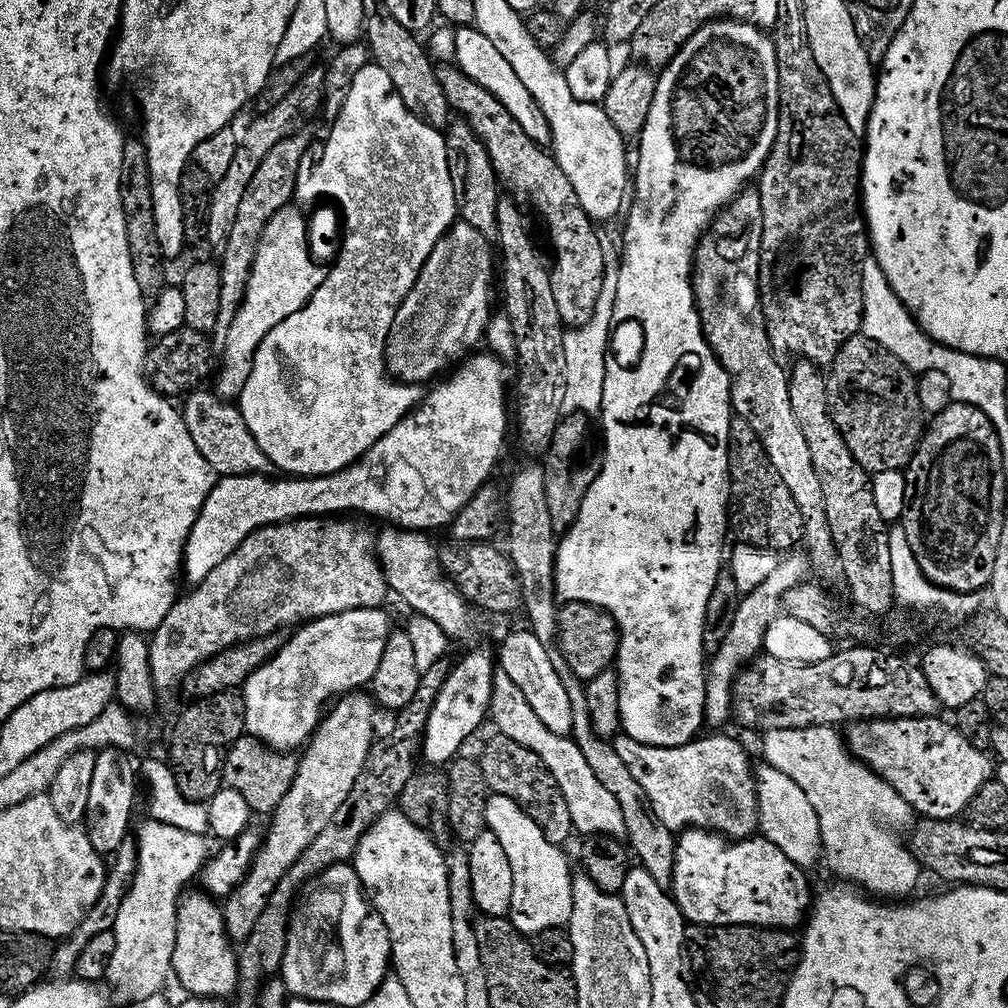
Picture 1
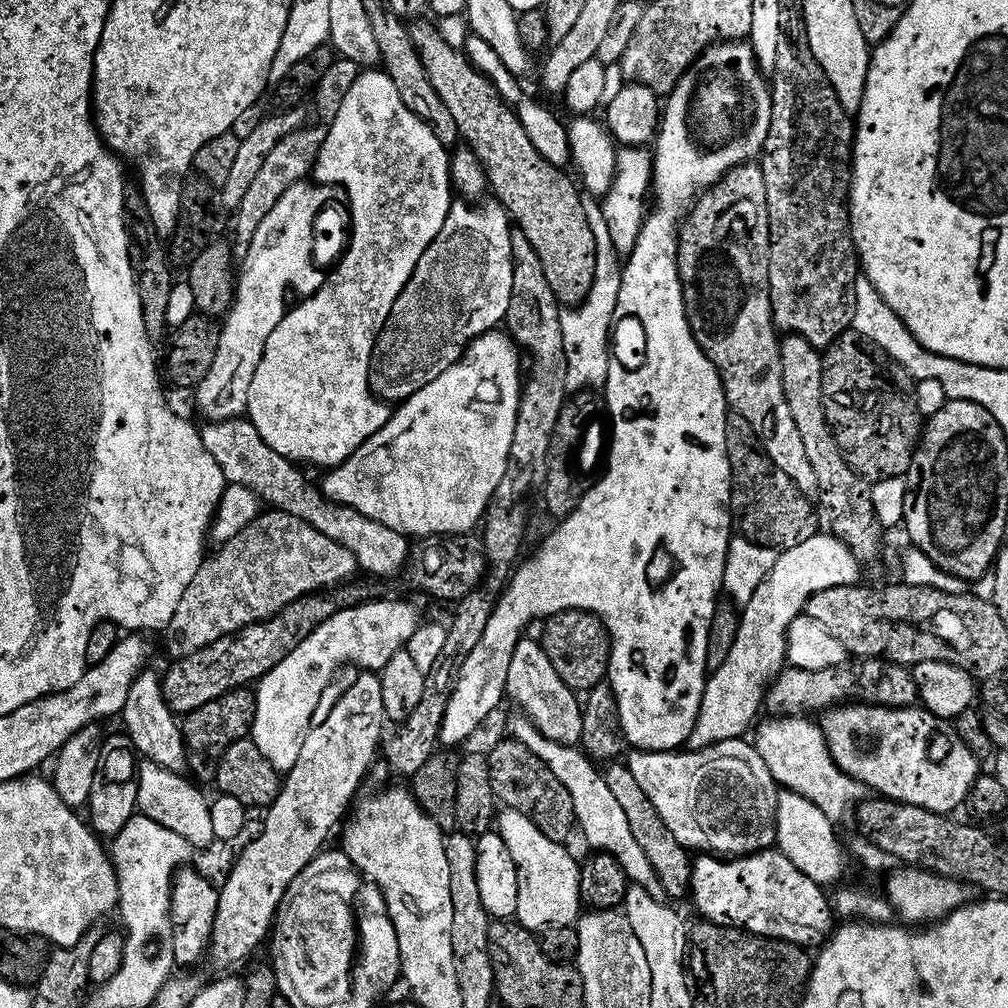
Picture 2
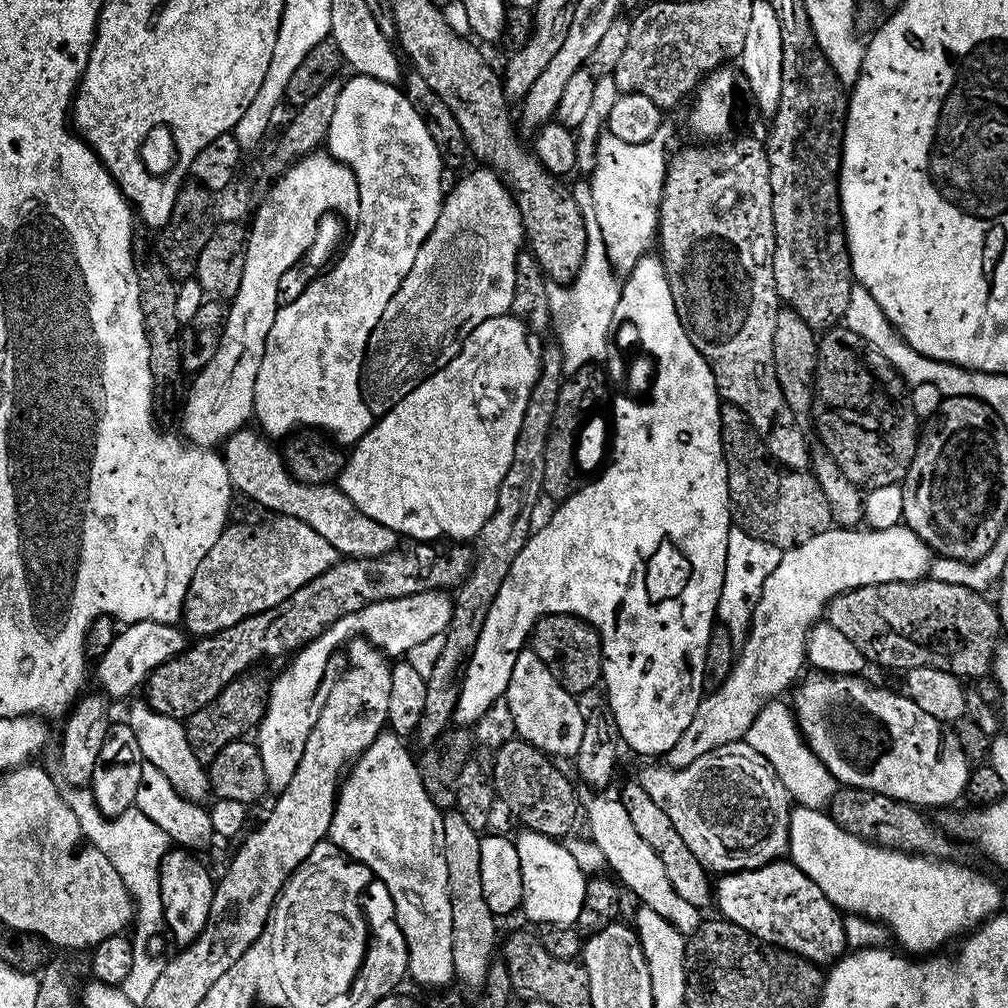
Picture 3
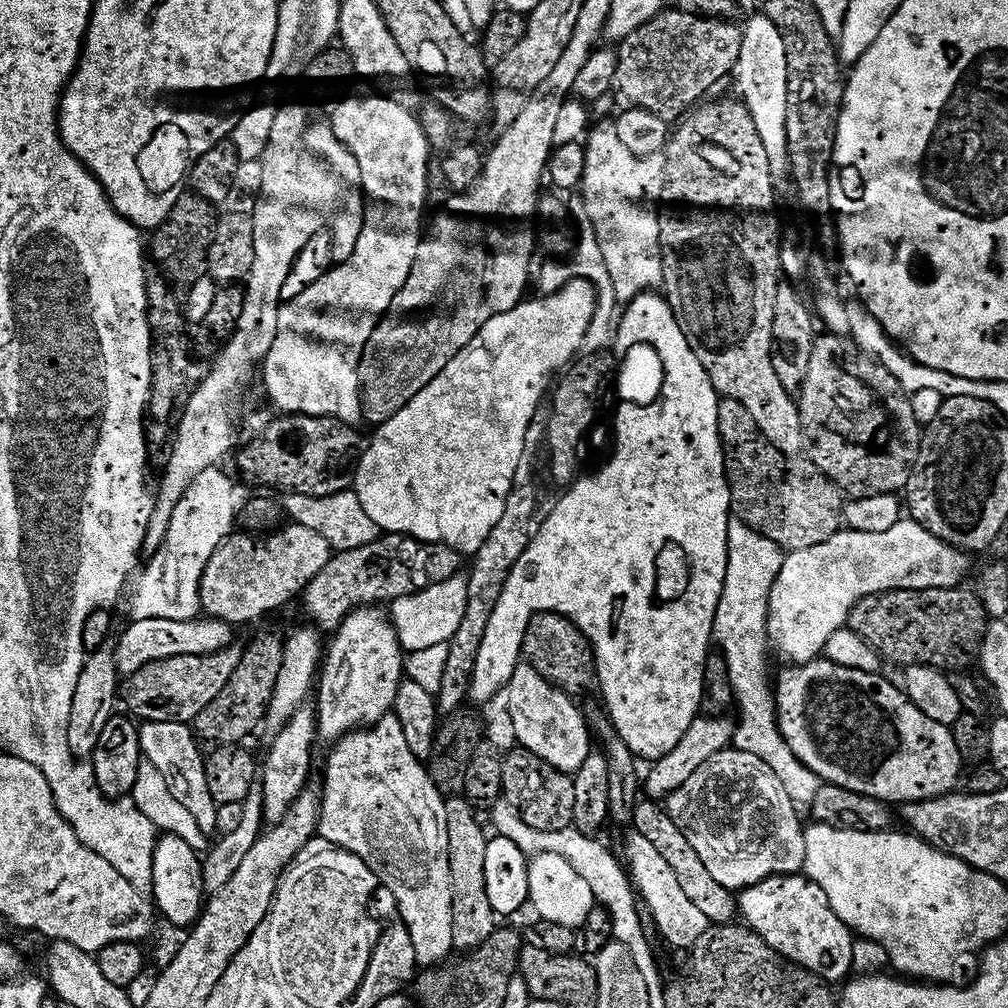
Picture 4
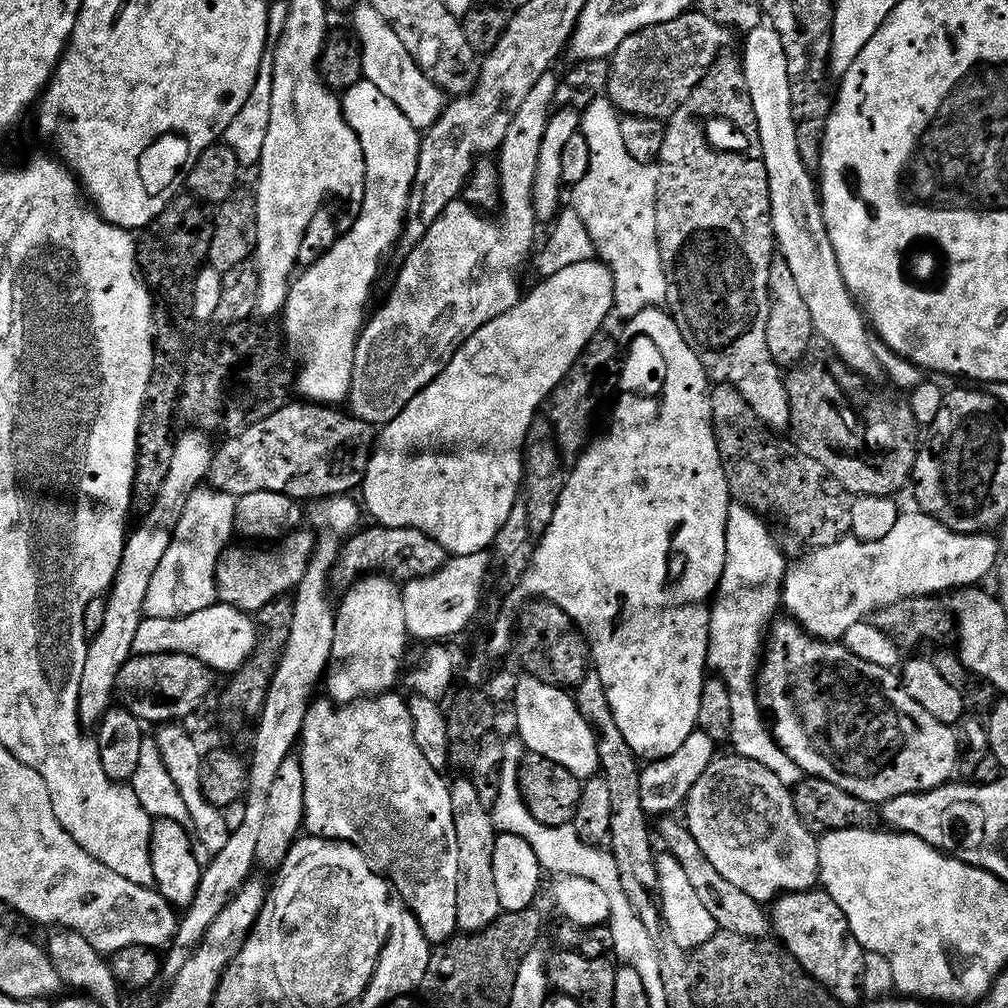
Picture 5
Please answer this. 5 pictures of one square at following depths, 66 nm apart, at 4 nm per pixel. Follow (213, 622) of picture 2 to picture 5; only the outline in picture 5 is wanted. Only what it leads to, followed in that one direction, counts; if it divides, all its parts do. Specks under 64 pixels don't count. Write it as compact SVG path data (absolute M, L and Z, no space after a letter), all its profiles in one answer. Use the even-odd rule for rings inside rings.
M305 530L289 532L271 546L229 546L220 554L216 564L216 590L219 599L230 607L255 614L266 602L287 597L300 587L302 578L316 553L317 537Z

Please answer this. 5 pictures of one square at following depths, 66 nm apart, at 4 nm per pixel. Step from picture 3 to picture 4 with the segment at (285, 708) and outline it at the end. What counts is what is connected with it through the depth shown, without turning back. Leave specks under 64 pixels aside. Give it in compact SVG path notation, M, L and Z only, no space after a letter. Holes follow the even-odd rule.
M454 574L446 582L429 584L426 588L411 592L406 598L391 601L390 619L396 628L401 649L411 654L452 640L458 632L459 623L462 622L462 614L466 612L467 597L467 575ZM308 710L297 711L292 721L275 733L273 740L276 741L268 752L268 758L262 762L264 819L269 825L274 825L282 818L286 818L290 806L294 806L296 799L309 785L307 782L308 775L312 772L312 738L314 740L318 734L313 713L309 712Z

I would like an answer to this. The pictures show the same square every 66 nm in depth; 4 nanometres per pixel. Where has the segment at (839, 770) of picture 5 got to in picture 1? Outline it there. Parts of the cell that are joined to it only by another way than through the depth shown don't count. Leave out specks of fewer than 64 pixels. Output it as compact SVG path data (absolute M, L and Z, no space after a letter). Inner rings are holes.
M857 720L847 725L846 745L856 760L879 775L909 804L913 813L929 820L959 817L968 807L968 797L990 779L989 757L970 746L955 723L949 721Z

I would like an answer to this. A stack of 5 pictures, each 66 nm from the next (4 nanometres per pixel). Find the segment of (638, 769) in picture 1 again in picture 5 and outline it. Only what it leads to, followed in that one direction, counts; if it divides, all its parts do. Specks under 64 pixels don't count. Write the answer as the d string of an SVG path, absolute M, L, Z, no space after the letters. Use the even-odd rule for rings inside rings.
M718 756L691 787L684 803L685 810L684 824L710 864L724 880L755 901L766 904L786 892L806 892L817 887L820 876L819 839L801 822L789 785L781 782L773 771L745 759Z

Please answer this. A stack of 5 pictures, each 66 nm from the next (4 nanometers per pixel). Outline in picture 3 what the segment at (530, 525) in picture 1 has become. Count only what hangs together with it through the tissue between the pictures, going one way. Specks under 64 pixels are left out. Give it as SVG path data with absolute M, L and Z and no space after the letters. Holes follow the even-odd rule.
M638 782L626 785L623 792L620 793L620 799L626 810L628 810L637 833L660 856L660 860L666 868L668 880L674 886L678 896L683 898L685 902L692 904L692 906L703 909L704 904L707 900L709 903L712 896L712 882L709 882L709 880L711 881L709 873L706 872L698 862L698 858L692 854L688 845L680 837L668 814L652 801L648 792Z

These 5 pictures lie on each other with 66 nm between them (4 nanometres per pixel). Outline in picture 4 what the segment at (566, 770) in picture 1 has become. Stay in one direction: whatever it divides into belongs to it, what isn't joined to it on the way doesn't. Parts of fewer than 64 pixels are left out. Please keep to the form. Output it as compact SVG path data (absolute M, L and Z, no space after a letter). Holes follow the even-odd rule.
M635 830L629 834L624 844L624 862L633 887L651 913L653 925L658 928L661 936L672 947L689 951L709 928L709 920L685 895L676 873L652 843Z

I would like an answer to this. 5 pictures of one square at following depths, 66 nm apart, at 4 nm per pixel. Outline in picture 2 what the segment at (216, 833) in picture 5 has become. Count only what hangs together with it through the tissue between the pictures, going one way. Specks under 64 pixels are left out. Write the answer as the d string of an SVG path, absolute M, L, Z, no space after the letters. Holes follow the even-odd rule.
M143 671L133 682L122 713L122 721L124 720L125 726L128 727L126 735L132 740L135 751L143 759L153 760L158 766L171 772L183 773L188 767L188 751L184 746L182 724L177 713L172 712L164 700L161 681L157 677L155 680L150 672Z

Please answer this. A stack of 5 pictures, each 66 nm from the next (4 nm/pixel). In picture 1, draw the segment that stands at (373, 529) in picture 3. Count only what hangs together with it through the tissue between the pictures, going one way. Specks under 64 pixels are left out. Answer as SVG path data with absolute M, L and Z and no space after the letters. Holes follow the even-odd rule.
M197 389L182 406L182 415L190 436L199 453L206 458L212 471L219 477L267 475L272 468L265 451L258 446L257 439L246 426L245 418L235 405L223 402L213 391ZM388 528L377 541L374 551L381 564L388 589L404 600L417 615L430 618L442 628L450 640L464 638L472 628L472 611L469 601L447 578L440 566L439 547L421 533Z

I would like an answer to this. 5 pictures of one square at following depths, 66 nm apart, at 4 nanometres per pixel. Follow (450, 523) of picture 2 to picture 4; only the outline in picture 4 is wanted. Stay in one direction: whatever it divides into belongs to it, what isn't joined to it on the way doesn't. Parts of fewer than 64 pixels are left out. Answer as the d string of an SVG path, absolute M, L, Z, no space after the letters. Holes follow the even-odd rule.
M572 278L564 288L558 290L553 296L537 298L538 300L525 299L514 310L510 310L506 314L498 314L498 318L490 318L490 322L486 322L486 326L482 326L482 330L478 330L475 338L452 359L450 366L446 366L446 370L442 370L442 374L438 374L438 378L434 378L434 382L430 382L414 398L410 398L410 402L406 402L406 406L402 406L402 410L398 410L398 414L394 414L394 418L383 421L377 427L380 429L373 434L369 444L367 441L366 447L360 453L360 463L356 465L354 473L354 491L359 502L362 502L362 510L370 516L371 521L377 523L381 533L412 536L425 545L444 544L452 551L461 554L467 554L467 552L475 554L482 546L482 542L486 542L486 538L490 538L490 530L494 530L494 526L498 526L498 521L502 519L502 513L506 510L506 498L510 498L510 490L512 483L516 480L518 466L526 458L524 450L526 430L533 418L536 417L537 412L541 411L543 404L540 403L543 400L545 403L546 397L553 387L551 384L556 372L563 373L581 353L583 339L586 338L586 332L595 316L596 296L595 286L590 280Z

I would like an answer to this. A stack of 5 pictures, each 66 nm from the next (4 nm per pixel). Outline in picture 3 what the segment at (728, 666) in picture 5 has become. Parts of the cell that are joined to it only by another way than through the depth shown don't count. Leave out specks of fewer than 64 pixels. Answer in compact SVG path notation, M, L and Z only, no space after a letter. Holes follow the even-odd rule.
M733 527L726 554L726 582L722 586L718 613L719 623L730 632L733 640L737 642L747 640L748 632L752 629L756 607L762 598L762 590L766 582L770 582L770 574L778 570L784 553L785 549L770 546L766 542L758 542L758 538L750 538L750 534ZM784 702L768 704L754 718L746 737L746 743L762 756L764 762L770 765L778 778L785 784L791 799L801 808L823 811L829 807L831 800L840 790L840 785L826 766L810 750L796 723L796 714Z

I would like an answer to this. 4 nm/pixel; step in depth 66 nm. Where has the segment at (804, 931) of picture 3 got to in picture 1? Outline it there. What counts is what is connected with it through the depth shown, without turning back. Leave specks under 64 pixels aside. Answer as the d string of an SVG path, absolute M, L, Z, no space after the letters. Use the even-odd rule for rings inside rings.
M688 830L683 833L676 846L676 863L673 866L670 895L680 907L685 920L696 926L751 926L796 930L796 927L799 929L805 923L814 904L814 892L812 896L812 888L804 876L807 876L805 869L790 862L790 858L786 858L786 854L778 850L778 846L763 838L729 842L724 836L709 831Z

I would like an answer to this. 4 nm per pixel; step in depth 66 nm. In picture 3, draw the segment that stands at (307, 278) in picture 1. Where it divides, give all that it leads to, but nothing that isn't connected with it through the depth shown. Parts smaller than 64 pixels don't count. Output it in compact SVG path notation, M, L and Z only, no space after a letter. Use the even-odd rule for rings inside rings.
M319 150L298 161L271 186L272 193L255 213L248 247L244 253L242 286L228 308L222 343L214 361L197 376L184 408L185 439L193 446L212 450L223 445L229 437L245 429L256 411L258 373L265 358L266 342L274 330L282 301L276 297L276 280L284 268L296 266L314 246L318 222L327 212L357 216L358 202L354 174L336 168L327 151Z

